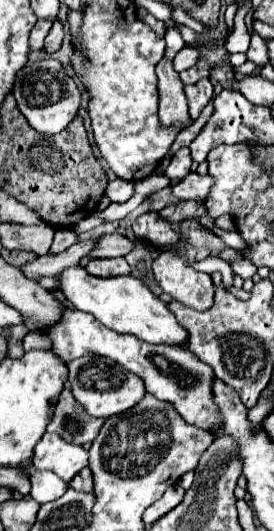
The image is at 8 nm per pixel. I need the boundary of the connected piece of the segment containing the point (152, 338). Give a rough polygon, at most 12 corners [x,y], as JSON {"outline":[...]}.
{"outline":[[85,267],[57,275],[67,301],[117,333],[181,345],[187,331],[147,285]]}

